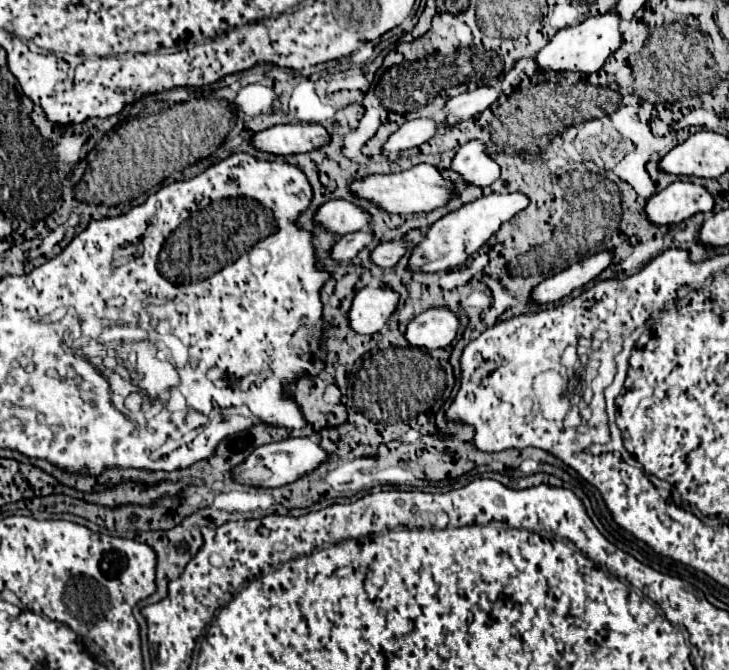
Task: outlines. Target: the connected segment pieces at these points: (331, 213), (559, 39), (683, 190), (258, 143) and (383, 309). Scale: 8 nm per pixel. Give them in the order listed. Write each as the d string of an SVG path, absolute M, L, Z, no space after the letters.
M329 200L317 208L313 222L329 234L343 236L361 230L369 222L369 216L361 208L353 206L351 202Z
M607 12L603 16L587 18L585 22L559 30L547 46L535 56L537 62L537 74L563 74L563 72L583 72L593 74L599 72L599 68L605 64L605 60L619 48L621 44L621 32L619 32L619 18L613 12Z
M677 180L653 194L645 204L645 214L651 224L671 226L691 218L697 212L711 212L713 196L697 184Z
M279 124L255 132L249 144L273 156L291 156L311 152L329 140L327 132L319 124Z
M363 288L355 294L347 312L349 328L357 334L377 334L391 312L397 308L399 296L391 288Z

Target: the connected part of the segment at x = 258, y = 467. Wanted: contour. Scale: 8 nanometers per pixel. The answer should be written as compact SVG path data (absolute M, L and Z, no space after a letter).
M287 438L281 442L271 442L261 448L255 448L249 454L249 460L245 460L245 464L237 464L237 468L233 468L231 476L237 484L247 484L257 488L277 488L315 470L323 460L327 460L327 454L311 438Z

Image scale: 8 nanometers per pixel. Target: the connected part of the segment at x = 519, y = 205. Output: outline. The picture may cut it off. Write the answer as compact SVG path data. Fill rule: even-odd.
M515 192L515 194L489 194L483 198L477 198L469 204L463 204L461 208L445 214L437 222L433 222L419 244L411 248L409 254L409 268L421 268L421 272L443 272L447 268L453 268L461 262L465 262L473 252L477 252L507 220L511 220L517 212L527 208L529 200L527 196Z

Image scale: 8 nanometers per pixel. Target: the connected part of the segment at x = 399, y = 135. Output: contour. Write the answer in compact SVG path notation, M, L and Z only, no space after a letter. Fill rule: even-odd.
M411 120L405 122L395 134L389 136L389 140L383 144L385 152L401 152L407 148L415 148L423 142L427 142L437 132L435 120Z

